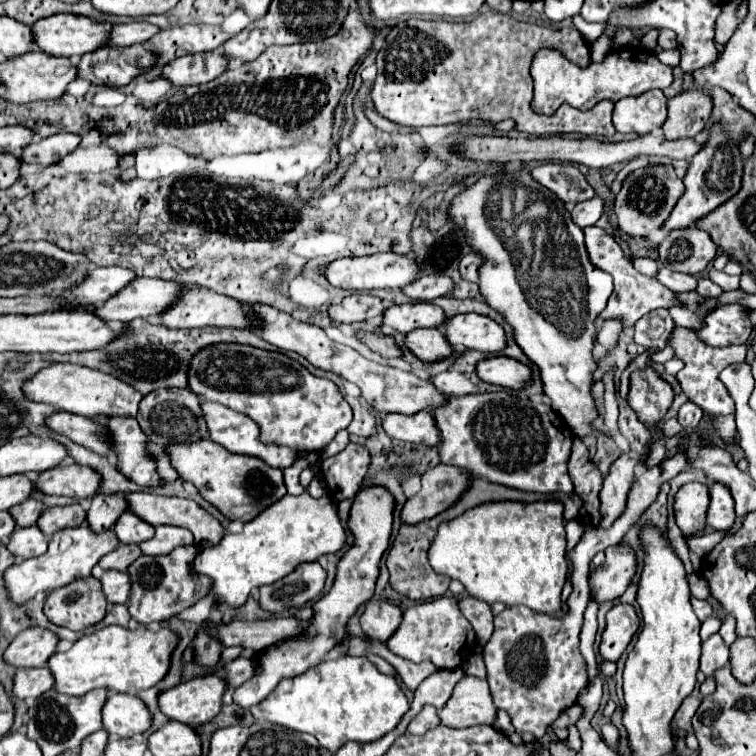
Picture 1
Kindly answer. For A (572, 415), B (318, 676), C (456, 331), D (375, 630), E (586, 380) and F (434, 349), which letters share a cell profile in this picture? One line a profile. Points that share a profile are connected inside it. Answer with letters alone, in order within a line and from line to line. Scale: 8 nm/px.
A E
B
C
D
F

